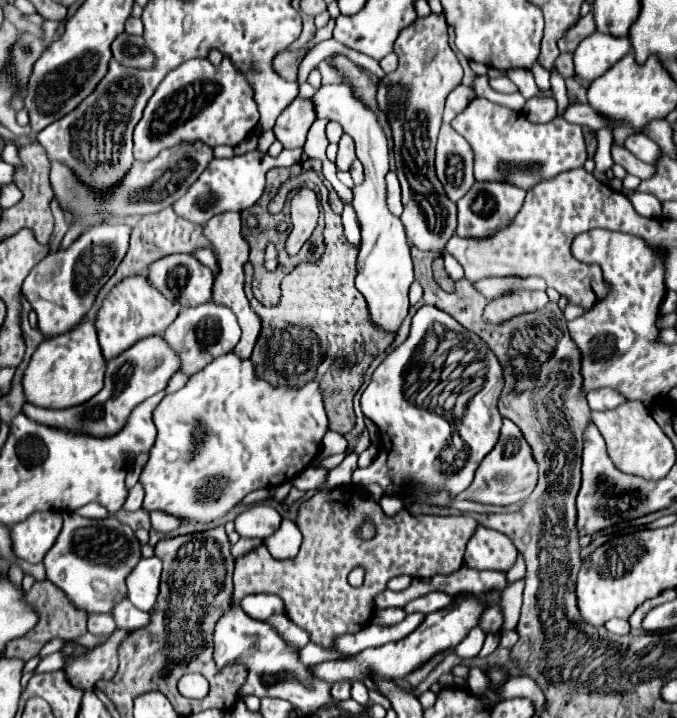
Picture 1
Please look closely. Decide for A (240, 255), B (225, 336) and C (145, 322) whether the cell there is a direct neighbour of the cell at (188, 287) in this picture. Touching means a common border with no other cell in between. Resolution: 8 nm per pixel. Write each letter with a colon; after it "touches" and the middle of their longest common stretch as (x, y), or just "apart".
A: touches (212, 289)
B: touches (196, 305)
C: touches (161, 292)

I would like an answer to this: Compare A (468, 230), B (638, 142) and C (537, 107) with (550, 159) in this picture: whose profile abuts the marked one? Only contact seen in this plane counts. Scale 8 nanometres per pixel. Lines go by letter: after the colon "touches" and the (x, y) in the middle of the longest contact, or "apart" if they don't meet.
A: touches (503, 182)
B: apart
C: touches (545, 123)

